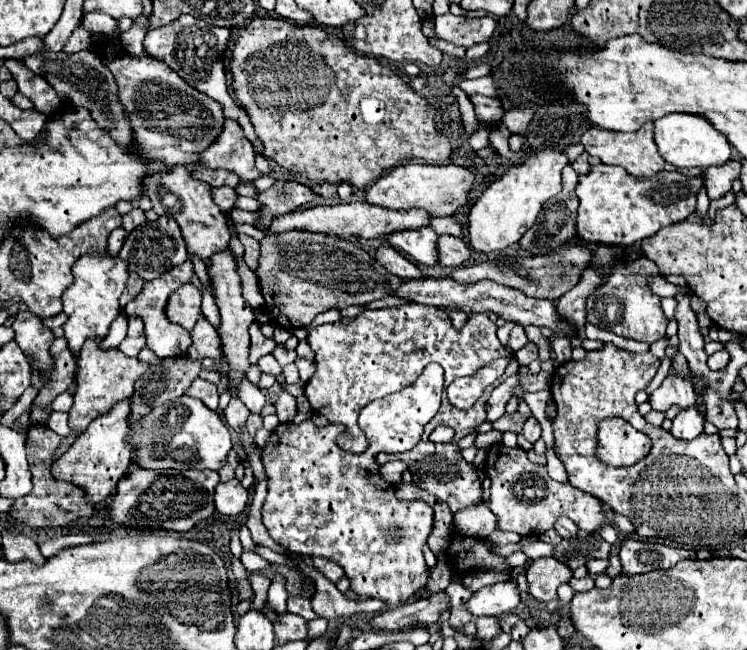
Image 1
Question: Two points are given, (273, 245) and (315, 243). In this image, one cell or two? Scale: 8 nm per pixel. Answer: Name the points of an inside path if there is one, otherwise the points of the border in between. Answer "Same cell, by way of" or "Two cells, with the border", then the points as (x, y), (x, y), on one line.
Same cell, by way of (295, 249)

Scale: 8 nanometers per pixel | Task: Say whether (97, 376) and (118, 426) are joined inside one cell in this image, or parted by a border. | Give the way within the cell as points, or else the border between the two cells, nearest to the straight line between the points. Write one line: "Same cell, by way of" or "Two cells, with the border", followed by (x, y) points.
Two cells, with the border (78, 434), (84, 432), (92, 420), (109, 412), (111, 407), (116, 405), (116, 402), (132, 397)

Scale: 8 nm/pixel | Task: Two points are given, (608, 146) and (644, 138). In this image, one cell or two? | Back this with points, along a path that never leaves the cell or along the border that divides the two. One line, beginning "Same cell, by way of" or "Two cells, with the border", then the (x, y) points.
Same cell, by way of (623, 146)

